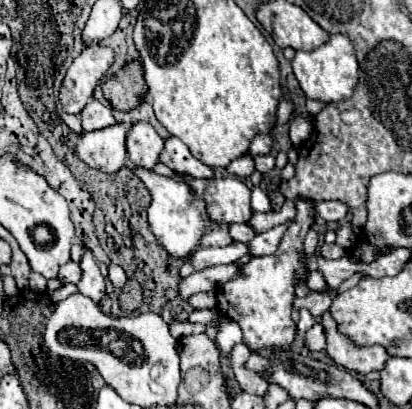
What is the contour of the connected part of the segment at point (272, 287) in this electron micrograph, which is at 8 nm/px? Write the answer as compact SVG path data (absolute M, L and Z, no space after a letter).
M300 198L296 202L296 210L298 210L296 218L288 226L278 250L270 256L250 258L248 262L244 262L236 278L222 284L216 292L222 316L236 320L240 324L244 332L244 344L250 350L260 350L262 346L288 346L296 334L296 324L290 318L294 300L294 280L296 280L294 270L306 268L306 264L300 260L300 252L302 252L302 240L316 218L314 200Z

